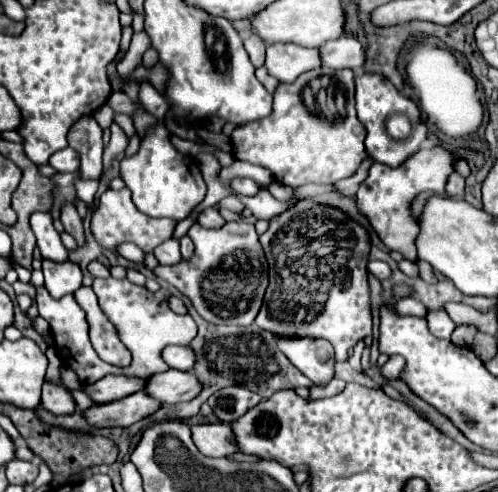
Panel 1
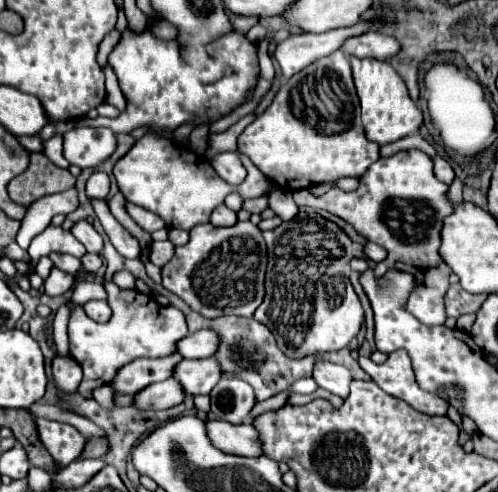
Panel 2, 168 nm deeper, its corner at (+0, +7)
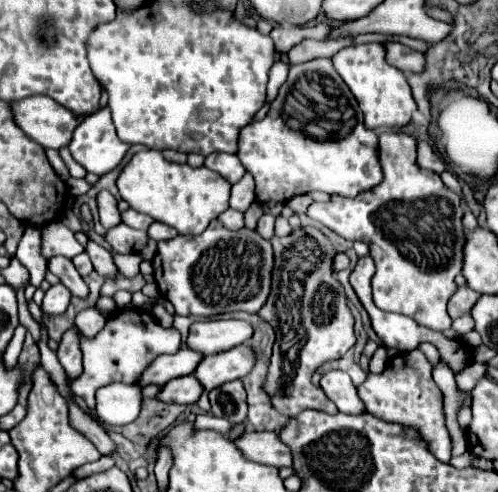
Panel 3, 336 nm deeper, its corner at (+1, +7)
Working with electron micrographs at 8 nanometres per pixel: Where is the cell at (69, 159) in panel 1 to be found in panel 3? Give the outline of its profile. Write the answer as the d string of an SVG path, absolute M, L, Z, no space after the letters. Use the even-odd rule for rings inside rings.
M106 107L100 113L86 117L76 127L68 149L88 173L106 175L122 163L130 145L118 139L110 109Z

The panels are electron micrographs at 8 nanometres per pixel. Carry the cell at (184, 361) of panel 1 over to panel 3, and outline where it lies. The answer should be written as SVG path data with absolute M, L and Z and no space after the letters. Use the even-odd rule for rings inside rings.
M196 321L190 327L188 347L202 355L212 355L246 343L250 337L252 325L248 325L246 321Z

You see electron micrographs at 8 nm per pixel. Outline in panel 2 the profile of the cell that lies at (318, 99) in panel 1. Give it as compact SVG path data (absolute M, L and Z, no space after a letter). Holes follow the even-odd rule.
M335 51L295 73L281 85L263 115L245 127L237 147L269 181L291 191L347 175L361 177L379 159L379 145L365 137L347 55Z

